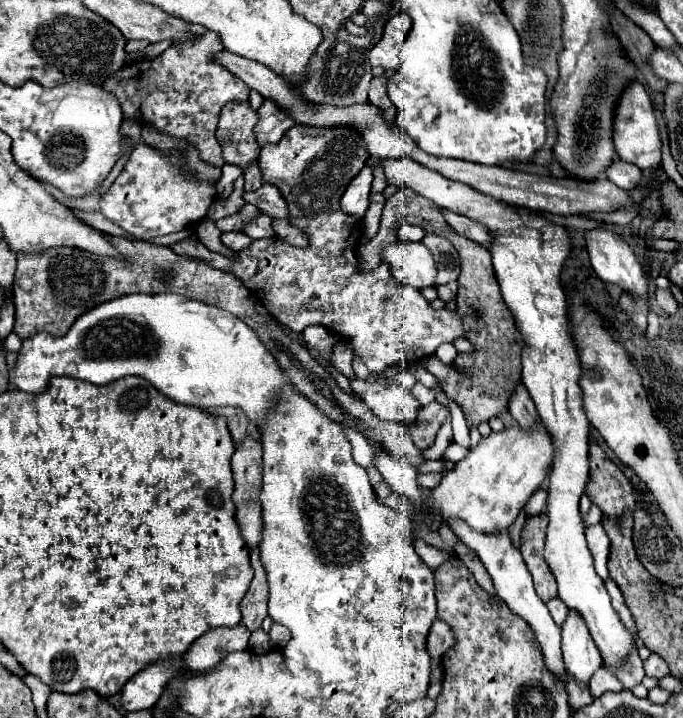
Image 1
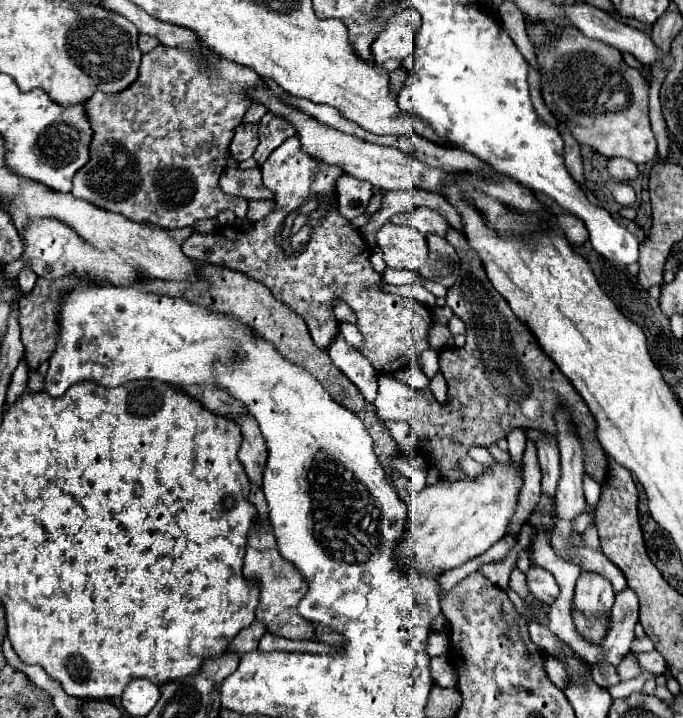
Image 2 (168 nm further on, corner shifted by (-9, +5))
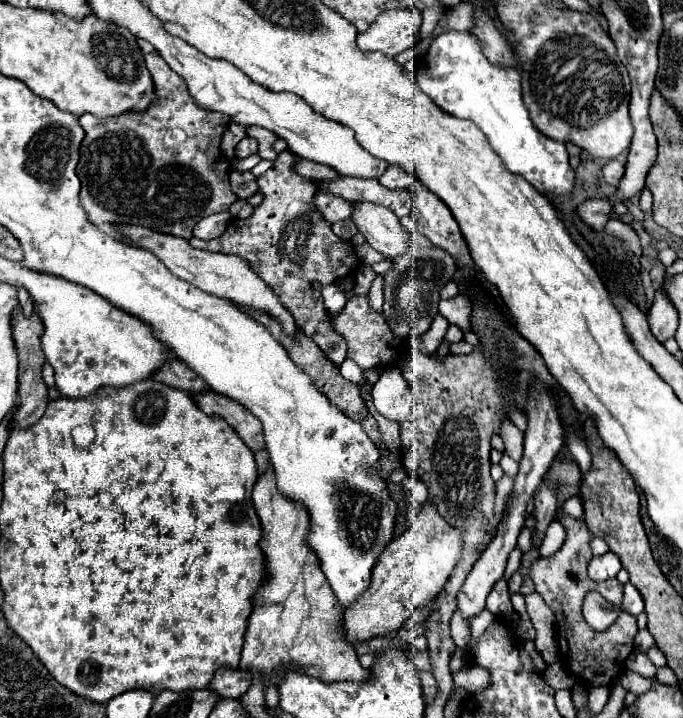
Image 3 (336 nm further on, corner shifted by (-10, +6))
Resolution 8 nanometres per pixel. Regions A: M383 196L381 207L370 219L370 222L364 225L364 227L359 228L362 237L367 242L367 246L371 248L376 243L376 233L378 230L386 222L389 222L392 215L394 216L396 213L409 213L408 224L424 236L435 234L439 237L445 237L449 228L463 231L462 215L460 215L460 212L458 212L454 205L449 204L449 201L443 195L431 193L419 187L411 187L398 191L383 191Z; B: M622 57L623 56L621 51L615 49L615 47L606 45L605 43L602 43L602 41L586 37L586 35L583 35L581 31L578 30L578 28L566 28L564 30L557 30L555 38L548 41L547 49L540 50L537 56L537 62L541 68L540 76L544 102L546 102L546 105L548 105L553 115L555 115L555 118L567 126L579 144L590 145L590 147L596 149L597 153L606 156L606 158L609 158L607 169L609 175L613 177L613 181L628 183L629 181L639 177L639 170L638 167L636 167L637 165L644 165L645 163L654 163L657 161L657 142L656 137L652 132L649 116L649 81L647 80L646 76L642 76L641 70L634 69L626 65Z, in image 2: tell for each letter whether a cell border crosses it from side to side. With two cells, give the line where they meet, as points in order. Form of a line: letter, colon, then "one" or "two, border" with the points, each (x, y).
A: two, border (409, 213), (419, 205), (426, 206), (435, 210), (447, 222), (449, 227)
B: two, border (609, 158), (613, 156), (627, 158), (636, 165)

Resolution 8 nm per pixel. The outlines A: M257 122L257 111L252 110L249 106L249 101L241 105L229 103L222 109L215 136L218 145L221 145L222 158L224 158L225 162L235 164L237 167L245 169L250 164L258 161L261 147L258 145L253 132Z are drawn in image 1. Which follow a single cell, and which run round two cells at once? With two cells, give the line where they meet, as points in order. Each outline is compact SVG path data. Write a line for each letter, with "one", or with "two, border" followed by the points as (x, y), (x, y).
A: one

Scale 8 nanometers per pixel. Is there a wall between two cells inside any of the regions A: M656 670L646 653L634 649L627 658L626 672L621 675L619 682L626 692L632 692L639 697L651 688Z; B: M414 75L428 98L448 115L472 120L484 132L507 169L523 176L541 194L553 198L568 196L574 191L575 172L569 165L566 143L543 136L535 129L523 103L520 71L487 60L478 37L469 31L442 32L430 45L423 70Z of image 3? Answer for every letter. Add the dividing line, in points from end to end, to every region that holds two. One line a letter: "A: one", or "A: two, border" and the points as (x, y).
A: two, border (626, 669), (640, 675), (654, 679)
B: one

